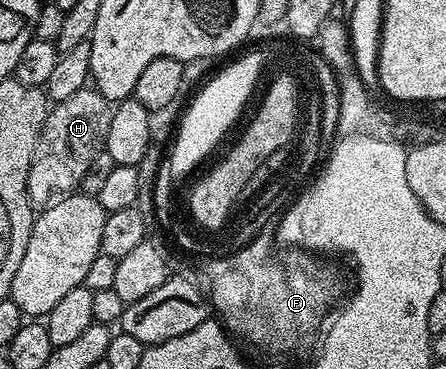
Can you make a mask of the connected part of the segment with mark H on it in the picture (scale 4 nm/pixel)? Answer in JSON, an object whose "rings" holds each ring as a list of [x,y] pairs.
{"rings":[[[84,88],[73,92],[73,96],[69,96],[69,100],[61,100],[48,109],[47,119],[41,128],[41,136],[37,140],[37,148],[33,148],[33,160],[29,164],[27,199],[31,201],[32,207],[46,208],[52,202],[79,190],[85,172],[89,172],[89,164],[93,164],[93,160],[104,149],[112,109],[112,103],[108,102],[107,98],[101,96],[99,91],[94,88]]]}

